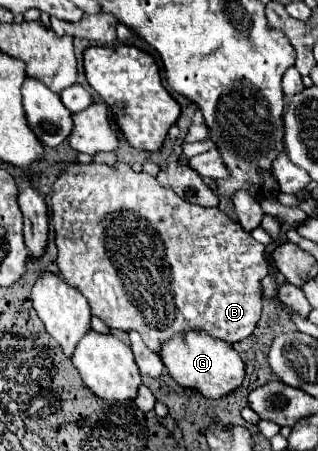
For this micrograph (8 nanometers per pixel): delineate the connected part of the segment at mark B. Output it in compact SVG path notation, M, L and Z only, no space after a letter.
M117 162L117 166L109 166L109 164L79 166L79 172L69 176L69 178L63 178L63 174L61 174L59 180L57 180L57 186L53 190L53 196L51 196L51 208L53 208L51 220L53 220L53 228L55 228L55 234L57 234L55 244L57 244L57 250L59 250L57 266L61 270L61 276L65 276L65 280L71 286L81 290L81 294L87 298L87 302L91 306L91 312L95 316L99 316L109 328L119 328L119 330L125 330L125 332L137 330L141 334L143 342L153 352L157 352L161 342L165 342L167 338L181 334L181 332L187 332L187 330L205 330L207 334L221 338L229 344L235 344L235 342L247 338L253 332L253 328L255 328L255 324L261 316L261 300L263 300L261 298L261 278L265 278L265 274L269 274L267 262L263 258L265 246L255 242L251 234L247 234L237 222L233 222L219 208L203 208L203 206L185 202L183 198L173 194L173 190L161 188L159 182L153 176L149 176L143 170L135 172L125 162Z

